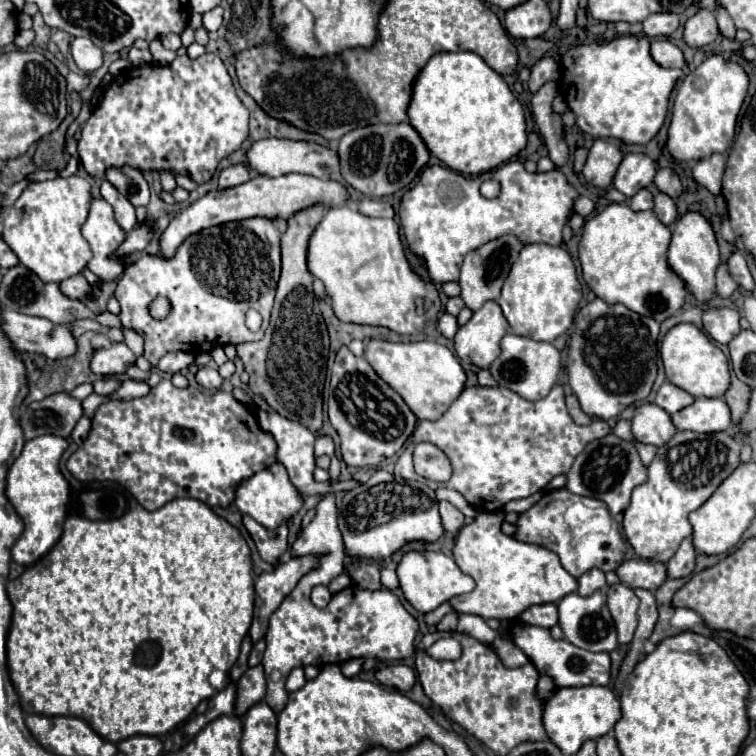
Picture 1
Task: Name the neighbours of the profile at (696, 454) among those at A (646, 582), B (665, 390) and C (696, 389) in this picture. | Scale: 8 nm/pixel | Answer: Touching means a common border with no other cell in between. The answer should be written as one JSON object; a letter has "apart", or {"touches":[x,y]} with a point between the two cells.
{"A":{"touches":[650,560]},"B":"apart","C":"apart"}

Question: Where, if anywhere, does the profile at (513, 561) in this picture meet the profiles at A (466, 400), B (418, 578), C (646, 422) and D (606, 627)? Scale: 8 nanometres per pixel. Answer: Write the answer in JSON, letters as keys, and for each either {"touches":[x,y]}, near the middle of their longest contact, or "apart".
{"A":{"touches":[490,511]},"B":{"touches":[467,575]},"C":"apart","D":{"touches":[566,595]}}

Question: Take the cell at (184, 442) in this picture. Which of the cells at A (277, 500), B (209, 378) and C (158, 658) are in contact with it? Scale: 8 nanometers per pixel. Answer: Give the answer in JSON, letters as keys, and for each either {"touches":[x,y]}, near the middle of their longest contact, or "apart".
{"A":{"touches":[249,476]},"B":{"touches":[209,391]},"C":{"touches":[169,501]}}

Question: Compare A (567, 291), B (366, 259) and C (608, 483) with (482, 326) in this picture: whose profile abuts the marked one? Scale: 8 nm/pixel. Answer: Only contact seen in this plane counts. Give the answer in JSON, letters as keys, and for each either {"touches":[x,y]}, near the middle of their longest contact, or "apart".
{"A":{"touches":[503,315]},"B":"apart","C":"apart"}

